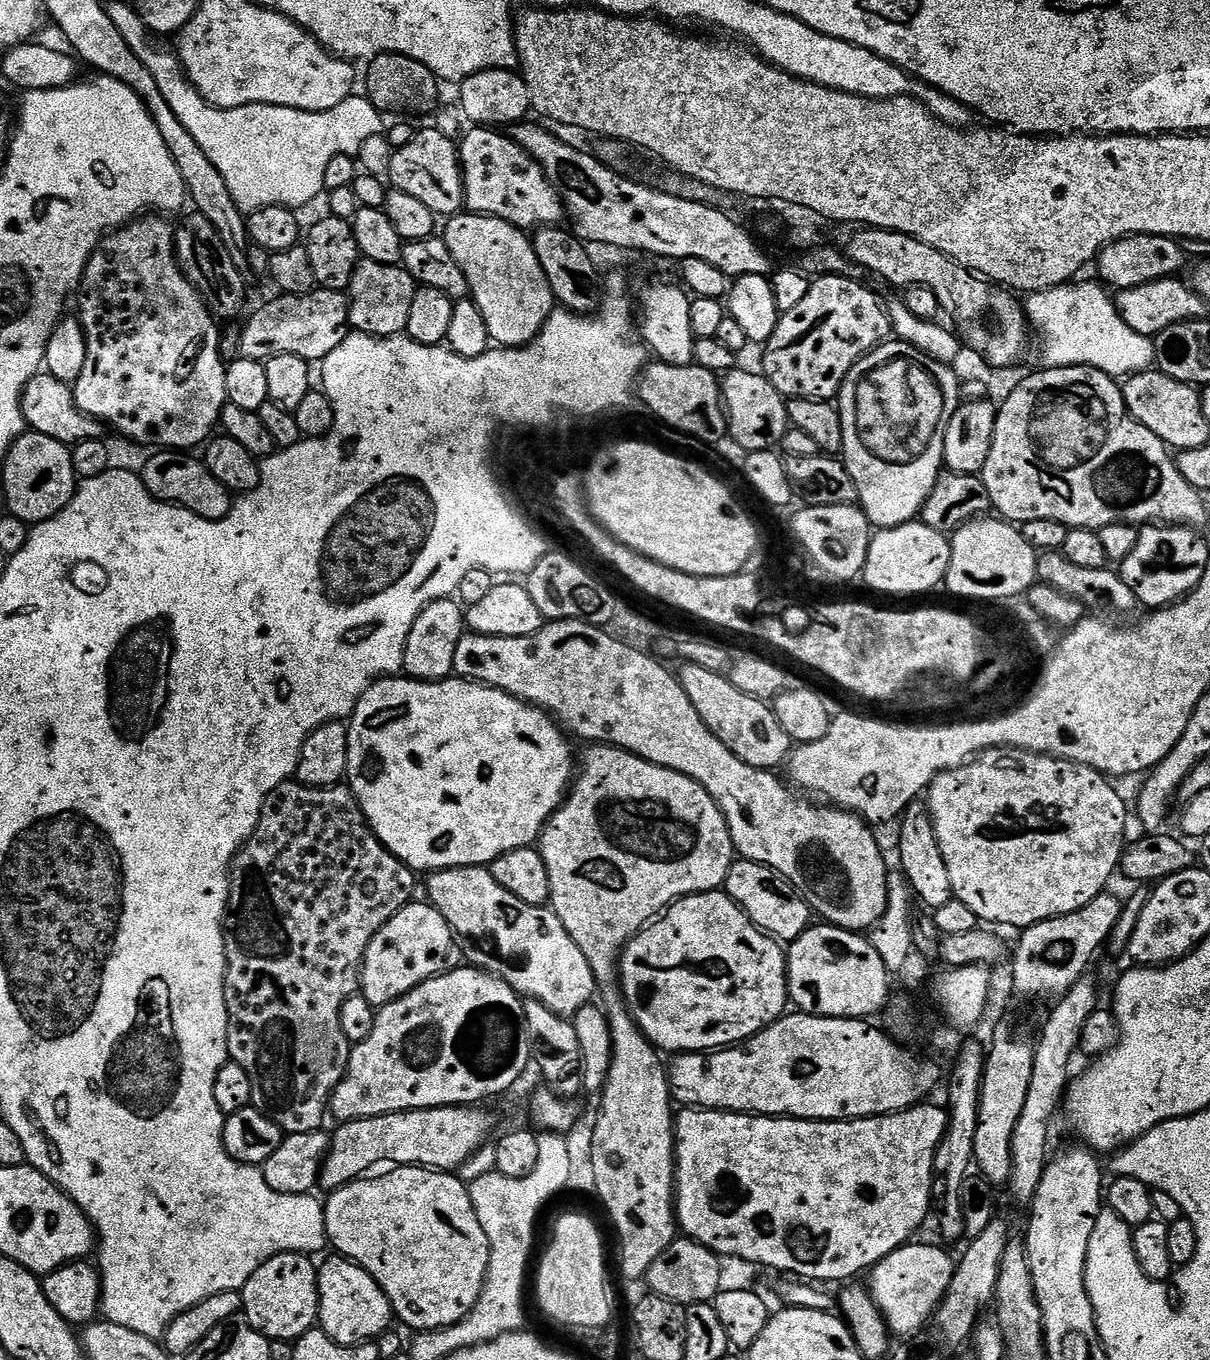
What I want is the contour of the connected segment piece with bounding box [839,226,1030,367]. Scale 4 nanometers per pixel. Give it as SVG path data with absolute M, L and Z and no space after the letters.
M864 226L859 230L844 230L840 240L844 255L853 265L861 264L866 271L881 276L897 290L903 290L909 284L921 284L934 290L934 298L938 298L941 313L945 317L952 316L951 323L961 341L974 352L980 352L988 364L1010 367L1021 363L1020 355L1028 348L1030 325L1025 315L1025 305L1011 291L963 268L961 264L942 254L942 250L934 250L934 246L918 242L918 238L891 232L889 228Z

